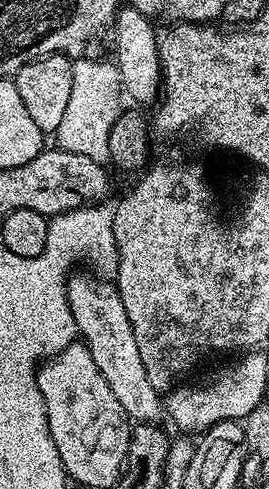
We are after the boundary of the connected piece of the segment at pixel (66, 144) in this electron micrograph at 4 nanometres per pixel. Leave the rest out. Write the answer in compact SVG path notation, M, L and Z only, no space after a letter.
M77 59L71 64L73 69L73 90L69 92L69 106L65 108L65 117L53 133L59 138L58 146L69 153L81 153L85 157L103 161L109 153L109 129L117 121L121 104L121 84L119 68L114 62L103 63L99 59Z

